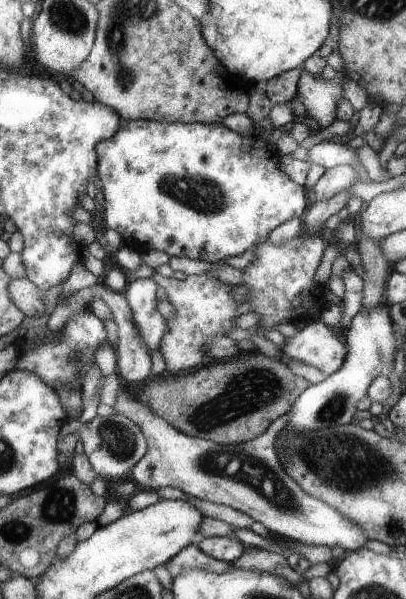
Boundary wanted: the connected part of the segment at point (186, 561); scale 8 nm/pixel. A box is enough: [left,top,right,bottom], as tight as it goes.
[166,544,232,578]

